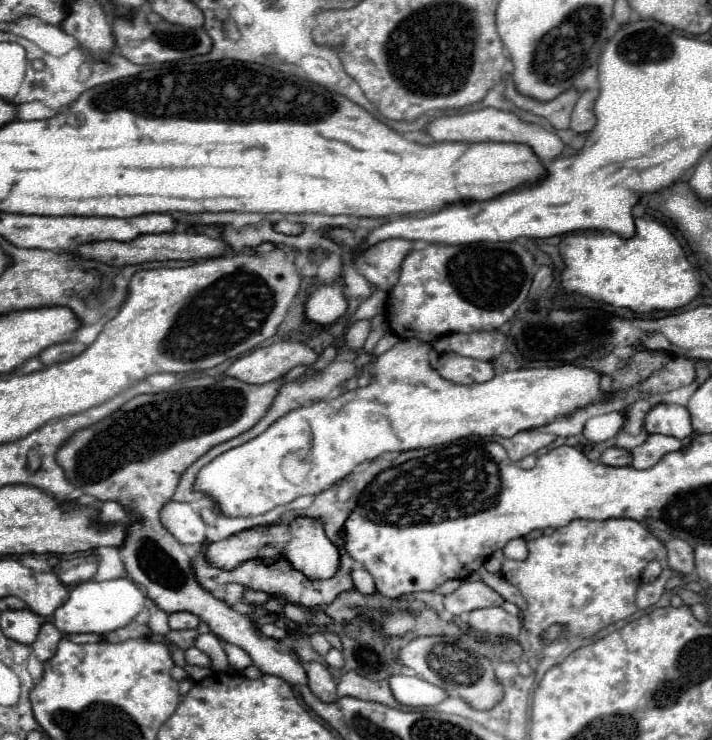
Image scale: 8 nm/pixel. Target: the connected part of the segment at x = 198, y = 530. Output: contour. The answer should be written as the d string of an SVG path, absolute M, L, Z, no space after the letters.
M169 501L161 509L161 523L183 545L201 545L205 541L205 523L189 503Z

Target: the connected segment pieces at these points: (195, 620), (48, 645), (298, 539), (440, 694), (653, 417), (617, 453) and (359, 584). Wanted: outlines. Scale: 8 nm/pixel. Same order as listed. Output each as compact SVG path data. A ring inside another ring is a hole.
M179 611L179 613L169 615L169 627L171 629L197 629L197 625L199 625L199 617L193 613Z
M43 623L37 641L31 645L35 657L37 657L41 663L49 661L49 659L55 655L55 649L59 647L61 637L63 637L63 633L59 633L53 623Z
M293 517L291 521L279 521L273 525L261 525L239 531L221 541L213 541L205 547L209 565L217 569L237 569L243 561L259 557L261 561L275 561L275 557L287 557L291 567L301 571L309 579L331 579L339 569L339 549L327 539L323 523L315 517Z
M395 675L389 679L389 685L395 699L407 707L431 707L447 699L447 693L441 687L419 677Z
M659 403L655 405L647 415L645 415L645 433L649 435L669 435L675 439L687 439L693 435L689 411L681 405L665 405Z
M611 447L601 455L601 461L605 465L613 465L613 467L623 467L623 465L631 465L631 451L627 449L619 449L619 447Z
M355 569L353 571L353 583L355 583L355 589L363 595L375 595L375 591L377 591L371 573L365 571L365 569Z

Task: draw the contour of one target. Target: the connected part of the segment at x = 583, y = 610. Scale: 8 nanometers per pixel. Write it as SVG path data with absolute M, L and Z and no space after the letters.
M575 519L569 525L555 529L551 535L531 539L527 543L529 557L525 561L503 559L501 573L515 585L527 601L527 611L523 617L523 627L541 637L551 625L561 625L565 637L585 637L591 639L595 633L611 623L623 621L637 611L635 591L641 583L641 571L649 561L667 559L667 549L657 541L641 521L631 519L605 519L605 521L583 521Z

